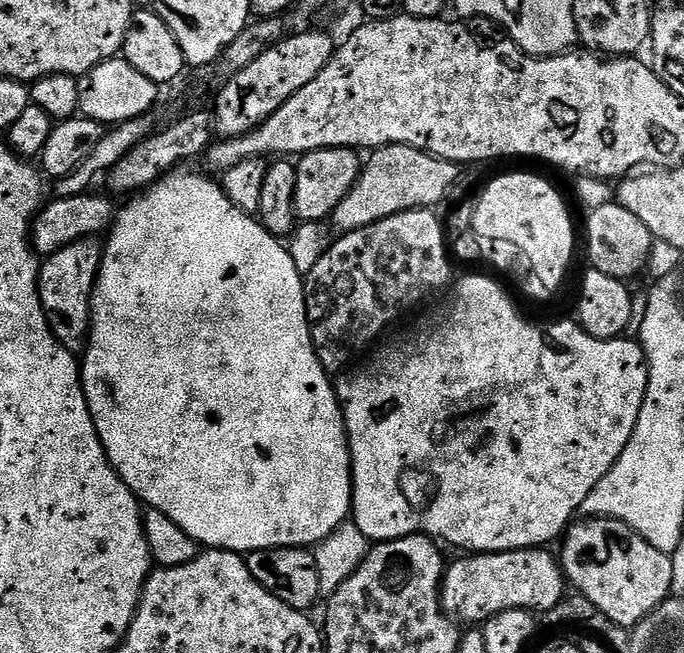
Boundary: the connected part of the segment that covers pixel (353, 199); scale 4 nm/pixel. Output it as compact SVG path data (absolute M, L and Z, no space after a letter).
M387 144L369 156L372 157L363 161L356 185L332 211L330 224L337 228L337 233L353 232L406 210L435 209L436 204L447 198L448 191L455 186L462 172L461 165L405 144Z

